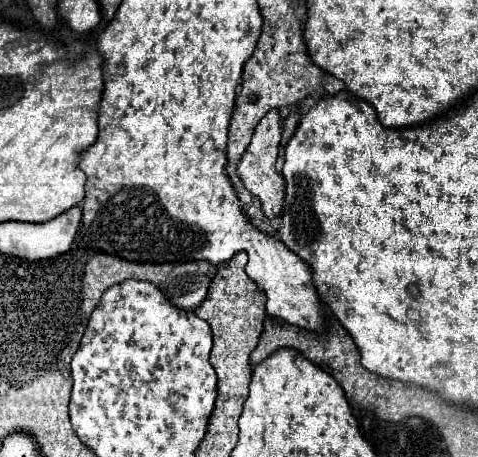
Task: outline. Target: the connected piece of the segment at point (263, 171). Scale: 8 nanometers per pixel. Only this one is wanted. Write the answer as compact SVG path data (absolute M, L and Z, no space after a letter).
M273 109L259 121L259 125L255 129L255 135L251 139L251 145L243 153L243 157L239 161L239 169L237 169L239 171L237 175L243 183L243 187L261 199L261 209L263 209L267 219L275 219L281 213L281 201L283 201L283 195L285 195L283 177L275 169L279 141L281 141L281 115L279 115L277 109Z

